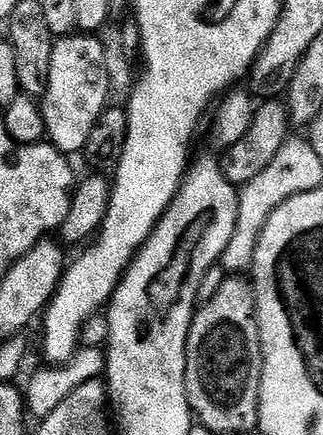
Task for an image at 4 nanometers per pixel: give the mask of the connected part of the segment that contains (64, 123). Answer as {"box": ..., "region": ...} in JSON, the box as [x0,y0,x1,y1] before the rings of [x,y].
{"box":[41,32,111,156],"region":[[[74,32],[68,38],[55,38],[55,47],[49,60],[49,80],[47,90],[43,93],[41,105],[43,108],[43,119],[47,129],[46,141],[65,156],[78,155],[85,148],[85,140],[89,140],[93,132],[93,124],[101,116],[101,112],[107,109],[109,99],[107,93],[111,90],[111,82],[107,79],[107,54],[103,46],[98,42],[98,37],[87,32]]]}

